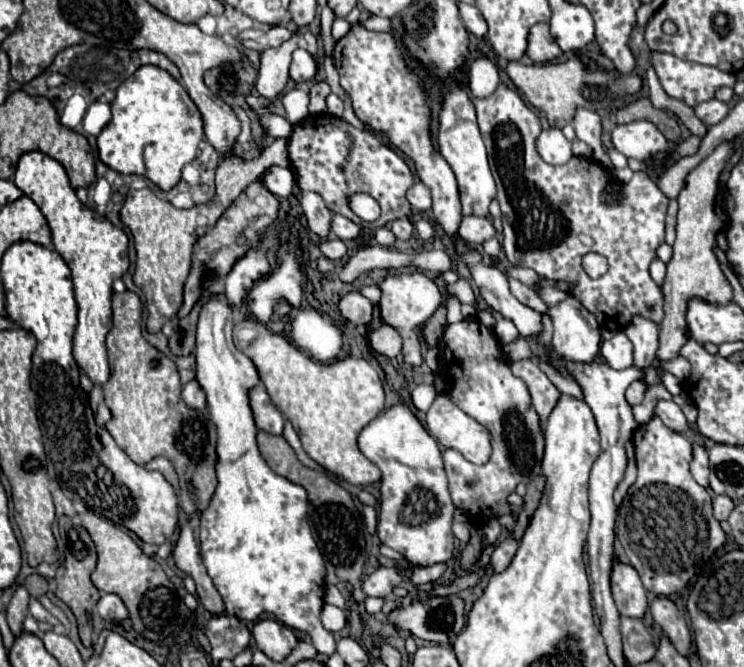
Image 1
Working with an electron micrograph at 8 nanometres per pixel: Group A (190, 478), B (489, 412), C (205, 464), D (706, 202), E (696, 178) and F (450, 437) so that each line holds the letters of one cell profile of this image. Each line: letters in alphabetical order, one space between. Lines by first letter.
A C
B
D E
F

